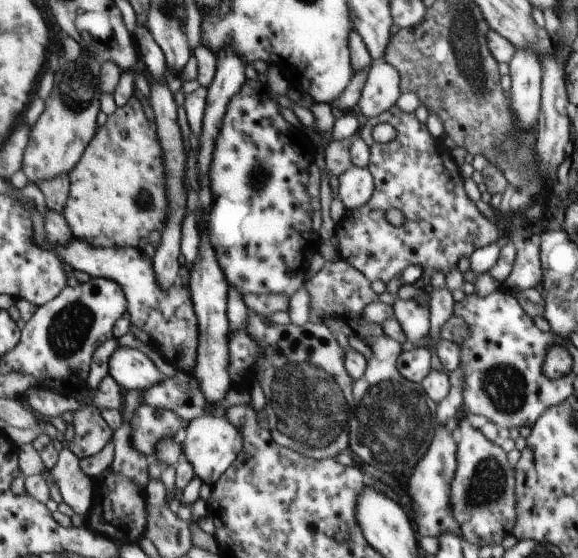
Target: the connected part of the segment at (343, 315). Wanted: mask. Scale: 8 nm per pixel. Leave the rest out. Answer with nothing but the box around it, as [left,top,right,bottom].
[305,259,383,343]

